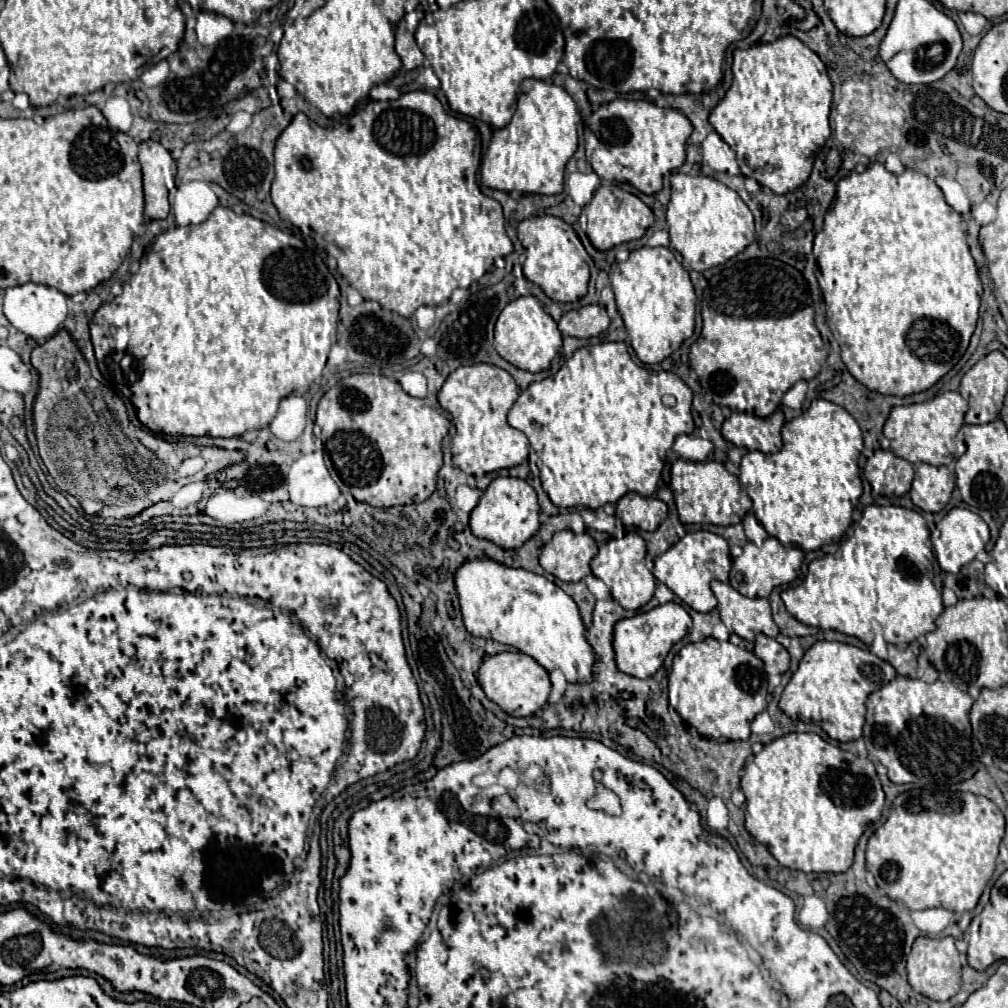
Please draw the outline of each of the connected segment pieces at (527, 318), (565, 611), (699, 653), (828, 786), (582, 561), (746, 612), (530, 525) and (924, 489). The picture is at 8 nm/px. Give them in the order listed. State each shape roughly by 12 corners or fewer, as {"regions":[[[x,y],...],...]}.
{"regions":[[[535,296],[509,302],[493,348],[521,370],[561,352],[557,322]],[[493,558],[455,570],[469,634],[569,682],[597,654],[557,584]],[[705,638],[679,650],[669,704],[705,738],[749,740],[763,662]],[[791,732],[749,758],[744,825],[781,866],[847,872],[885,794]],[[557,532],[541,550],[541,568],[563,582],[591,574],[597,542]],[[713,580],[721,622],[745,640],[777,638],[767,598]],[[495,478],[471,512],[471,532],[519,548],[539,530],[535,490]],[[919,464],[911,500],[941,512],[955,488],[947,466]]]}

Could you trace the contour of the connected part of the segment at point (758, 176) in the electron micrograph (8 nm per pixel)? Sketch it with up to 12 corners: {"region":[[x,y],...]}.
{"region":[[795,36],[733,52],[709,122],[743,176],[807,182],[833,84]]}

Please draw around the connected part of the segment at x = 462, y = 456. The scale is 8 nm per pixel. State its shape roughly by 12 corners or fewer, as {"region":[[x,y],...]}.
{"region":[[493,364],[461,366],[439,390],[453,462],[473,476],[519,466],[507,424],[519,396]]}

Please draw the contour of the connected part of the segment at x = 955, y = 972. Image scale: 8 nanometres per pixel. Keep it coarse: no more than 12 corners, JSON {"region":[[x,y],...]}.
{"region":[[917,938],[909,984],[931,1000],[961,990],[955,938]]}

